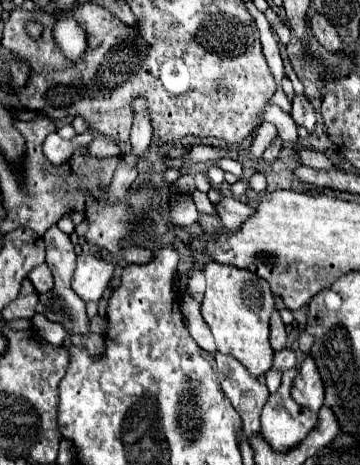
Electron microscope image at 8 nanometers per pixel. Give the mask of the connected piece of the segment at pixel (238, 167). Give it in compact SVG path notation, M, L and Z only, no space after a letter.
M219 159L216 161L216 166L225 172L230 172L239 179L243 178L243 166L239 161L232 159Z

